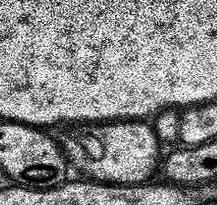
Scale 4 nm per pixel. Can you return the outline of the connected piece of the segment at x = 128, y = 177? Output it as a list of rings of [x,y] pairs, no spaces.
[[[120,120],[120,121],[109,121],[105,124],[90,125],[81,129],[78,129],[77,132],[70,136],[69,140],[62,141],[62,152],[65,153],[66,163],[70,166],[70,169],[73,169],[77,172],[80,177],[84,179],[105,181],[108,184],[141,184],[146,183],[152,176],[152,172],[156,171],[156,168],[159,164],[159,159],[161,156],[161,143],[157,138],[152,125],[148,121],[135,121],[135,120]]]

